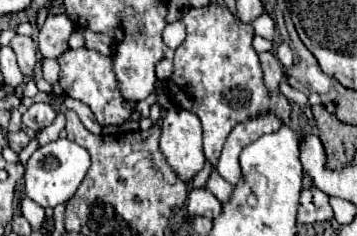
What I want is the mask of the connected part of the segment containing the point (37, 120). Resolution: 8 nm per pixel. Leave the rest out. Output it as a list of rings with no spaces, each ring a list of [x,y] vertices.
[[[32,103],[22,115],[22,123],[32,131],[40,131],[48,127],[54,121],[54,117],[56,117],[56,111],[48,103]]]

